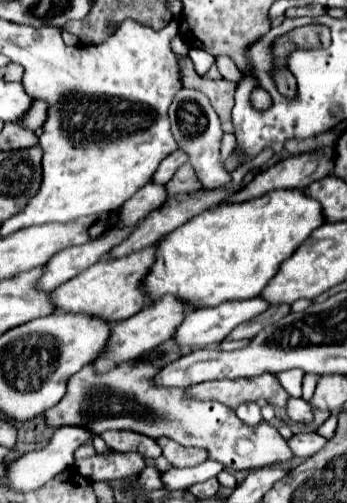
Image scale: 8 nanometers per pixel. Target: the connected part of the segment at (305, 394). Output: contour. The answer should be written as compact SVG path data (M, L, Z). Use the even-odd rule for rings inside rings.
M306 373L302 383L302 398L305 401L310 401L314 393L314 387L316 387L318 377L314 374Z

